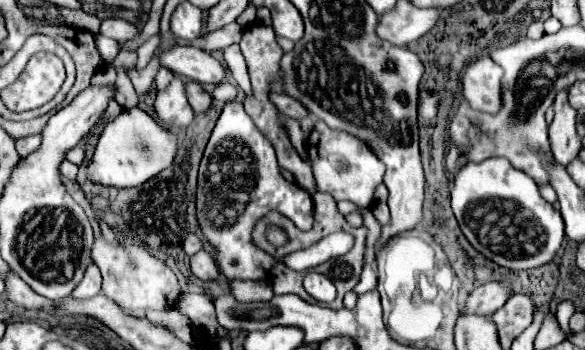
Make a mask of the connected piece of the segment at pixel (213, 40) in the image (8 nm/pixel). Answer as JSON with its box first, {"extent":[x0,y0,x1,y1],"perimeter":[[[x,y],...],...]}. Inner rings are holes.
{"extent":[200,21,242,53],"perimeter":[[[234,21],[234,23],[224,25],[222,29],[216,29],[216,31],[208,33],[204,39],[200,39],[200,49],[208,51],[208,53],[222,51],[224,47],[240,43],[240,37],[242,37],[242,27]]]}

